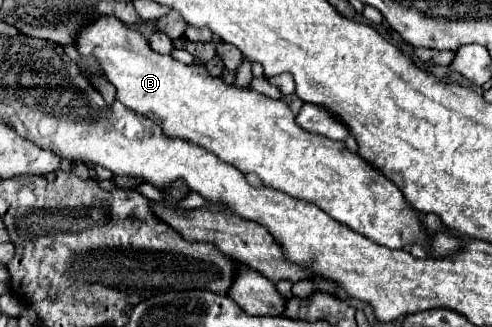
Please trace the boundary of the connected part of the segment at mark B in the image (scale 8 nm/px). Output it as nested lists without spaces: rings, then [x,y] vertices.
[[[101,17],[101,21],[89,25],[89,29],[85,29],[81,37],[77,37],[77,51],[81,55],[97,57],[105,77],[117,89],[117,101],[121,101],[135,113],[157,121],[169,137],[181,137],[185,141],[197,143],[215,153],[221,161],[237,167],[241,173],[257,173],[263,185],[315,203],[339,223],[355,229],[357,233],[363,233],[365,237],[371,237],[375,243],[389,249],[403,249],[417,243],[429,249],[429,257],[449,257],[461,251],[463,241],[443,227],[431,237],[425,231],[423,219],[413,211],[413,207],[409,207],[405,197],[401,197],[401,191],[391,181],[385,181],[381,173],[369,169],[369,165],[365,165],[361,157],[351,153],[345,143],[329,141],[313,133],[303,133],[295,123],[295,115],[283,99],[271,99],[267,95],[259,95],[257,91],[225,85],[219,77],[211,77],[203,65],[185,65],[181,61],[175,61],[171,55],[153,53],[149,51],[147,39],[141,37],[137,29],[121,25],[121,21],[115,21],[115,17]]]

